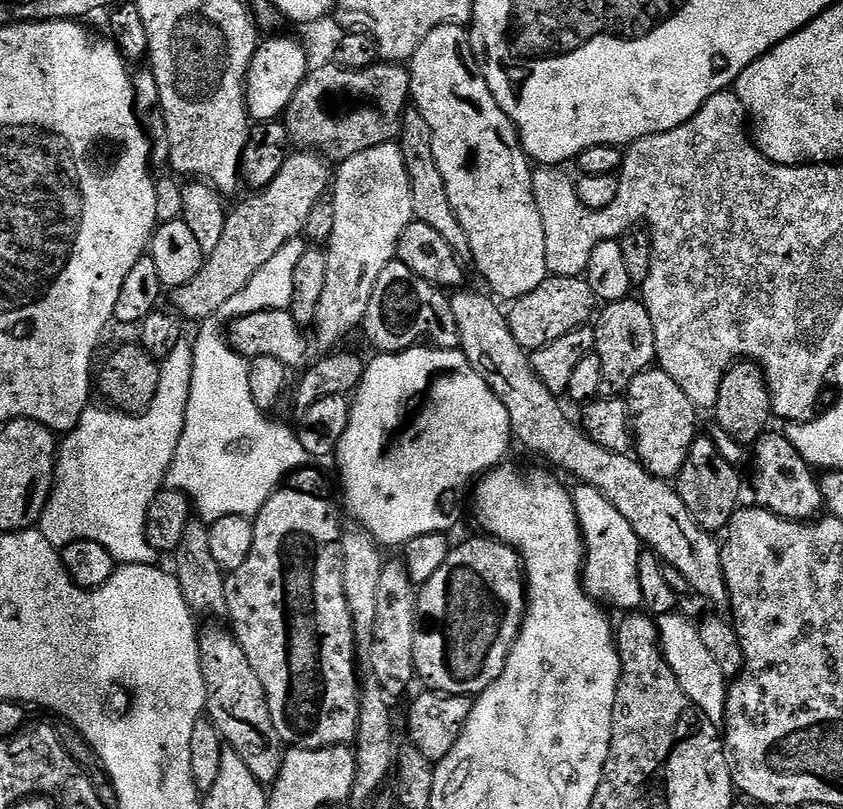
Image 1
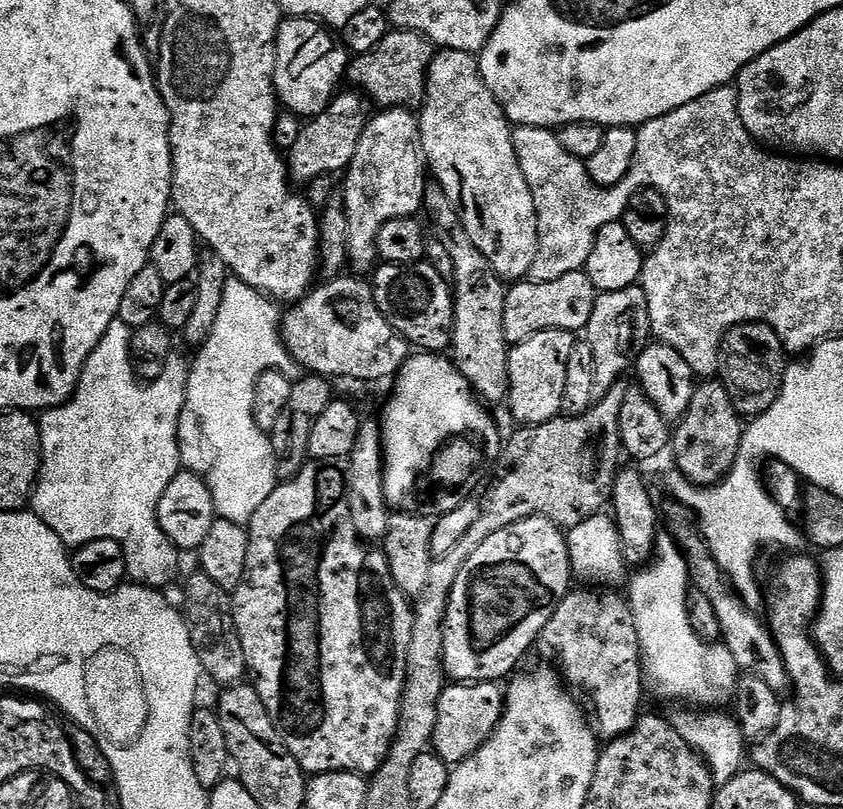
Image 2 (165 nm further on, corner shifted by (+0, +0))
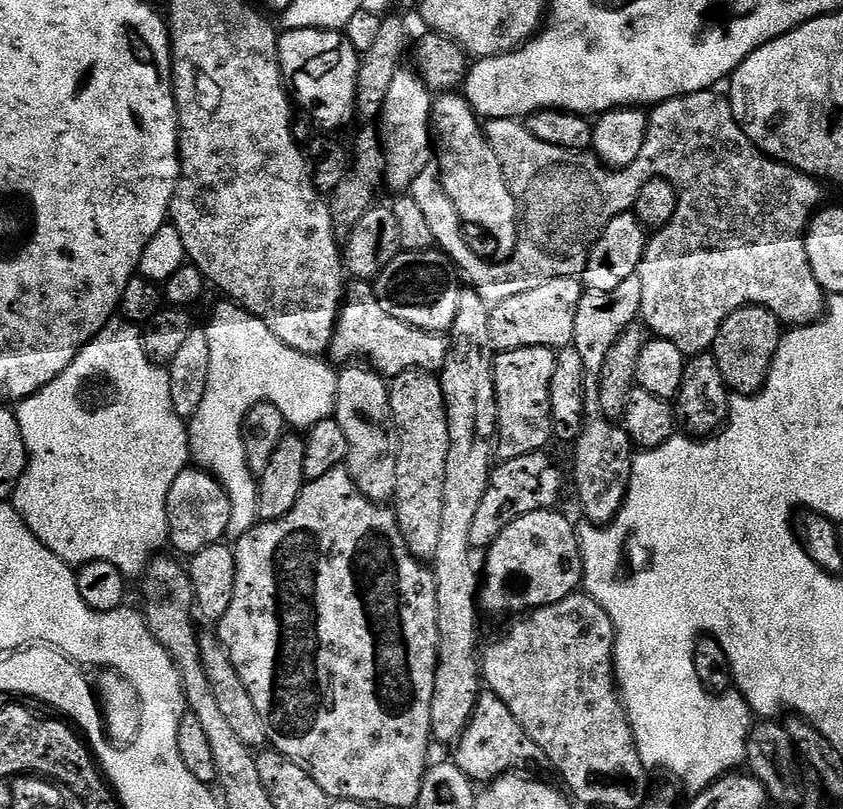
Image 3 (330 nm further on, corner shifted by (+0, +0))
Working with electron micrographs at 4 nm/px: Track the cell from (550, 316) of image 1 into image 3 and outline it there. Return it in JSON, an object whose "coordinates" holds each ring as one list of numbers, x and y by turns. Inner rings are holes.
{"coordinates":[[559,276,526,290,526,294,514,294,491,309,490,330,492,347,497,353,506,353,522,347,548,347,559,350,571,345,574,338,574,318,578,318,578,302,586,289,577,277]]}

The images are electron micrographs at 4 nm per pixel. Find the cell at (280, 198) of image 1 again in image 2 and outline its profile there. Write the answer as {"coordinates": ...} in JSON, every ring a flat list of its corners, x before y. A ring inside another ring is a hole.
{"coordinates":[[337,95,325,112,311,117,301,127,292,151,286,156,288,175,295,183,297,180,303,186,308,186,314,180,331,177,331,172,340,174,347,169,348,163,354,158,354,150,358,150,366,123,365,101,356,96]]}

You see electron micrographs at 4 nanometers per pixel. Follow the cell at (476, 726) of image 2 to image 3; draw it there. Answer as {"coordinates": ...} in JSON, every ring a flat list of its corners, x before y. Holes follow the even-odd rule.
{"coordinates":[[487,690,481,691,474,714,470,722,464,728,464,733,454,745,454,761,461,768,462,773,469,777,473,782,491,782,499,776,511,773,513,770,520,770,523,764,532,764,536,768,545,767,546,761,544,751,526,734,526,730,510,714,510,706,502,702,492,692]]}

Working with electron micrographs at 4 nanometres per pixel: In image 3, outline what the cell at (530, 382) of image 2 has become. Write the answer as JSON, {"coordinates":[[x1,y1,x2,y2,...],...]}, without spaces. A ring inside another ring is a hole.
{"coordinates":[[522,347,499,353,494,366,497,408,496,454,510,460,535,454,553,439,550,386,555,372,557,353,548,347]]}

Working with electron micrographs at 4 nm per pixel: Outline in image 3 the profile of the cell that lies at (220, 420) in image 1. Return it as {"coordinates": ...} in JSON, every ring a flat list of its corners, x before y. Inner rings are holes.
{"coordinates":[[223,302,212,312,212,321,206,324,210,342,210,370,206,380,206,392,202,404,187,421,188,451,191,459,205,472,212,473,217,482,226,490,230,498,230,526,227,539,235,542,242,539,258,523,257,477,252,475,246,462,244,449,244,419,256,404,273,404,282,410,285,421,296,428,307,430,319,420,331,420,336,414,338,394,338,372,327,359,320,356,307,356,277,338,270,326,247,312,235,302]]}

